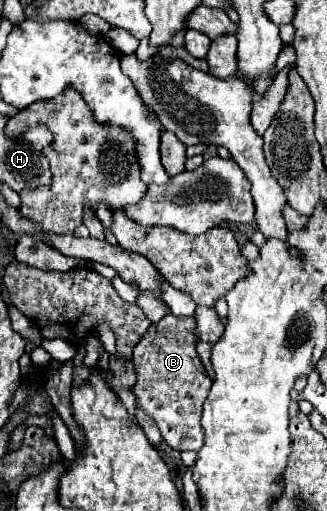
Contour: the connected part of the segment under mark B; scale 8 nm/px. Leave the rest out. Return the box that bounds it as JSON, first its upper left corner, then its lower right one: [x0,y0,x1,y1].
[133,314,211,450]

